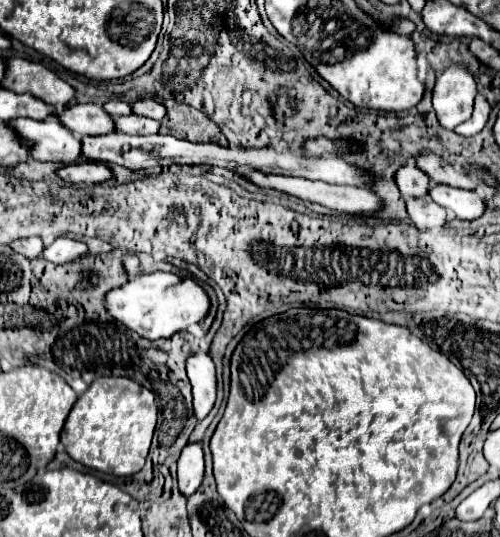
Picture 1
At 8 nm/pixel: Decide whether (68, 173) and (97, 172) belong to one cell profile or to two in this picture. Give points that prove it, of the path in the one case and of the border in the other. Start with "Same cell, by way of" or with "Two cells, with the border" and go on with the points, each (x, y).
Same cell, by way of (83, 170)

